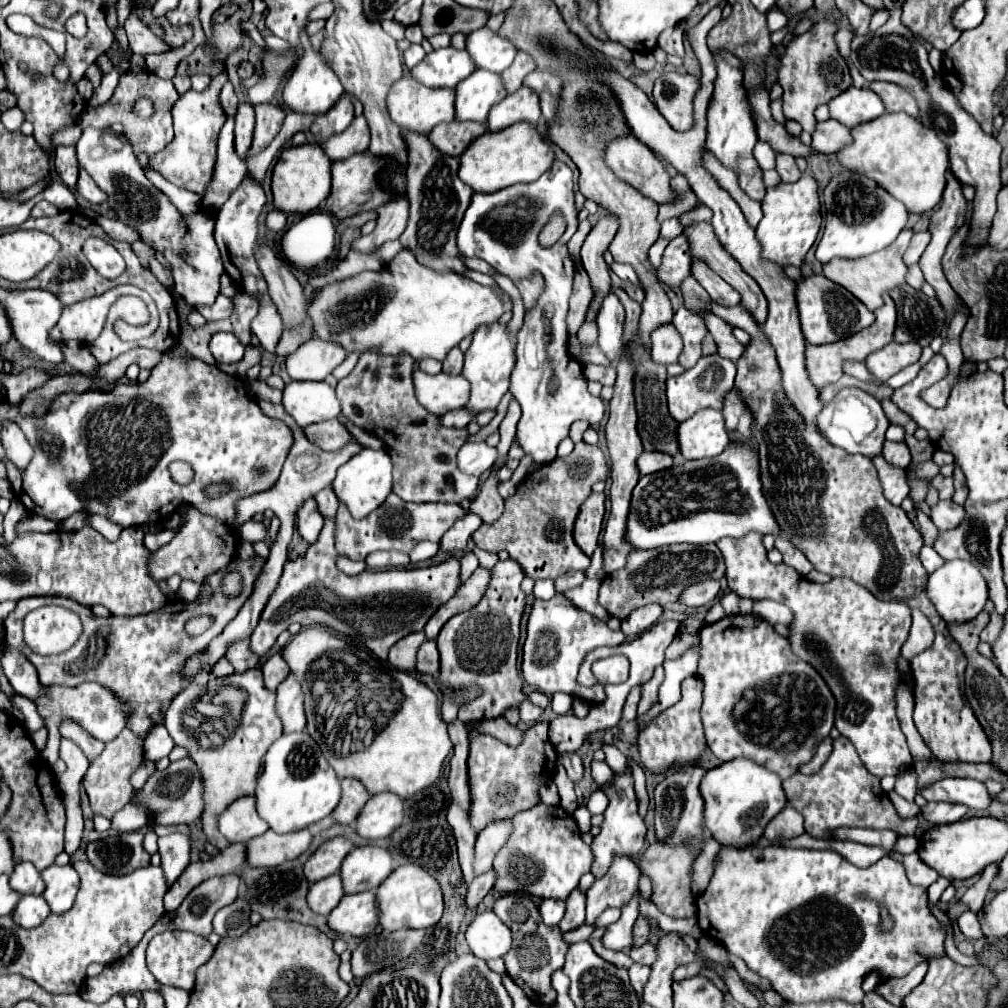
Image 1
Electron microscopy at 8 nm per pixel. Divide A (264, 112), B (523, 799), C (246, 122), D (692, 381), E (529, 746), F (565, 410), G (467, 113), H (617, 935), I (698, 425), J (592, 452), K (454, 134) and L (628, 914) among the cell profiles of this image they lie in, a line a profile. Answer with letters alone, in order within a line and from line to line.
A
B E
C
D
F
G
H L
I
J
K

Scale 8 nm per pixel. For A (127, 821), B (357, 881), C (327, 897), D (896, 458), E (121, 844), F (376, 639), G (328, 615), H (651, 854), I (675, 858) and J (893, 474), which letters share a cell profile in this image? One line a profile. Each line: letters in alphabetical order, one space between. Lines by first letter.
A
B
C
D
E
F G
H I
J

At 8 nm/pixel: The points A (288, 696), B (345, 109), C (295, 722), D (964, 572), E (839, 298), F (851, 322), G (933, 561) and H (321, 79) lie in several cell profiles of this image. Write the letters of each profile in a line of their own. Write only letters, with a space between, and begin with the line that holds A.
A C
B
D
E F
G
H

